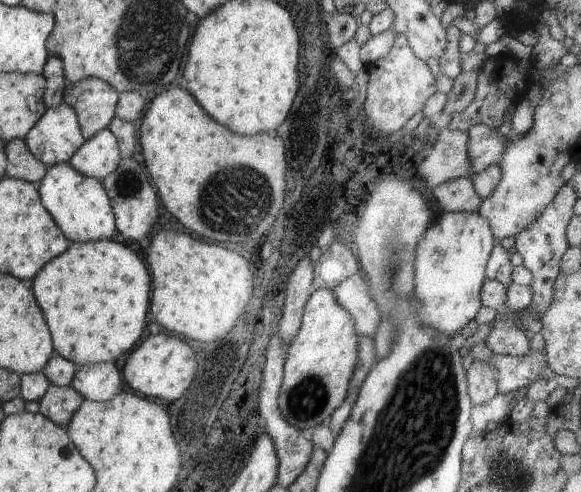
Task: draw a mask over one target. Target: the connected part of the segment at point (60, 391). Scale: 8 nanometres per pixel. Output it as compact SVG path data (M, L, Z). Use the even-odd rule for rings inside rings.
M49 385L49 389L39 399L39 413L64 428L69 425L73 413L79 409L84 397L71 386Z

